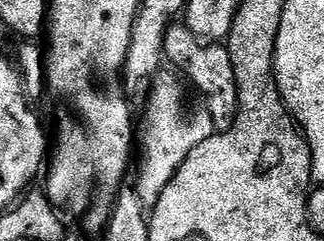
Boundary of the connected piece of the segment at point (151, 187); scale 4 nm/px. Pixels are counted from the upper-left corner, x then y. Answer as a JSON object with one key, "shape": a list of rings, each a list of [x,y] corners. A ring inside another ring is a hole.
{"shape":[[[171,70],[160,71],[155,76],[151,93],[148,94],[148,100],[141,112],[143,121],[138,121],[137,124],[139,177],[133,180],[133,187],[146,206],[153,206],[158,202],[165,186],[169,186],[173,174],[177,174],[181,162],[185,162],[185,158],[189,158],[189,154],[193,154],[193,150],[197,150],[201,142],[216,135],[213,118],[209,118],[206,108],[196,107],[196,112],[191,116],[190,110],[187,109],[188,89],[184,81],[174,71],[167,71]]]}

